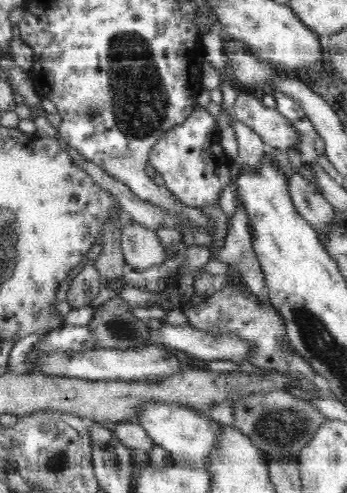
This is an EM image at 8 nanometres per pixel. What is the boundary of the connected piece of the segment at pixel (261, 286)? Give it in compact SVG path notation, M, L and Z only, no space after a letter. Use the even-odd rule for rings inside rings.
M237 205L230 217L224 246L211 259L230 265L231 273L240 273L246 287L258 297L260 303L267 303L270 299L263 270L253 251L249 216L243 206Z

